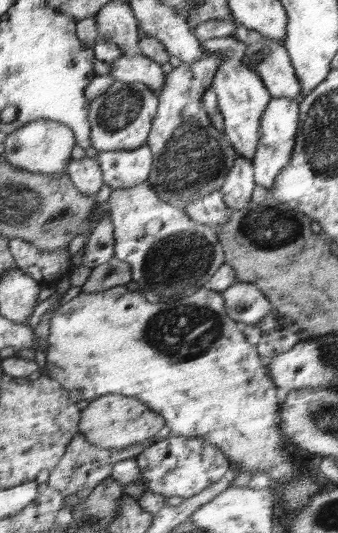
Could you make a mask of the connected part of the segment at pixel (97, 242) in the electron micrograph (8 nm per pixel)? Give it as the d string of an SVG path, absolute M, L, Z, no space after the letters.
M106 213L106 221L102 221L102 225L98 225L97 229L91 232L84 247L80 266L94 269L98 265L104 265L116 255L117 239L110 215Z

